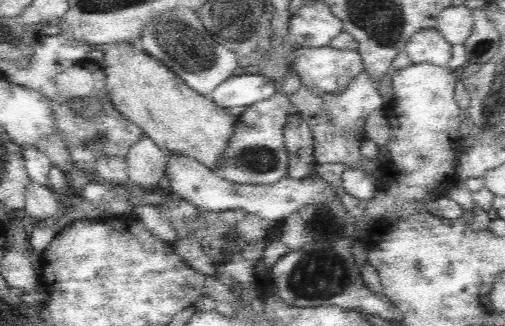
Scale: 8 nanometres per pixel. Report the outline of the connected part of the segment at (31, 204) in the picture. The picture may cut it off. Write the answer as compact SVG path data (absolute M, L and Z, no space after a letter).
M36 181L26 189L26 217L46 221L50 217L58 217L64 213L62 203L58 201L58 193L52 191L52 187L44 187Z

